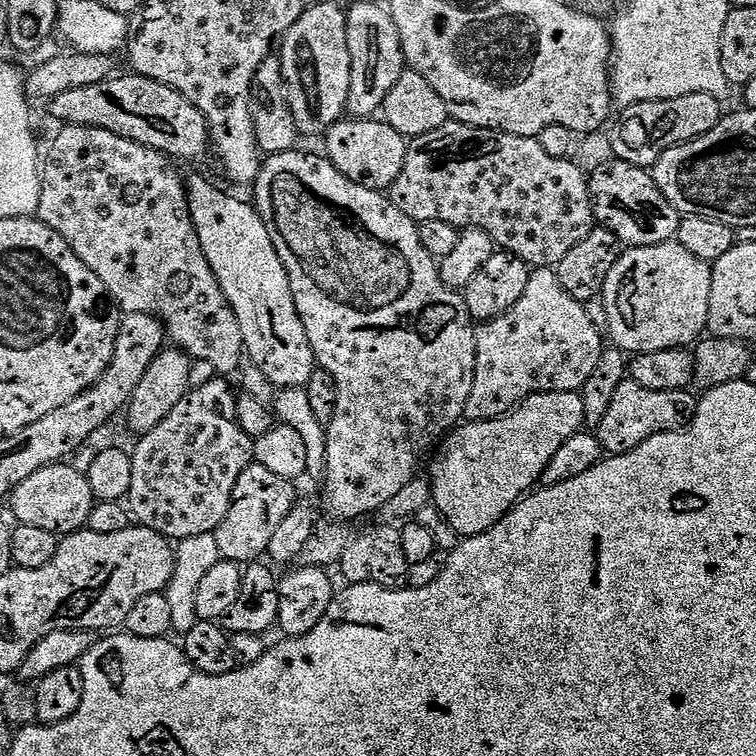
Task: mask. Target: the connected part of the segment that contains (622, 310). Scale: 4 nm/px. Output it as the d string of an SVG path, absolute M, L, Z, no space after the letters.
M679 242L649 248L628 248L610 270L602 293L604 312L608 315L608 332L612 335L611 343L625 354L662 352L671 348L684 350L695 345L708 327L711 289L712 270L709 261L699 260Z

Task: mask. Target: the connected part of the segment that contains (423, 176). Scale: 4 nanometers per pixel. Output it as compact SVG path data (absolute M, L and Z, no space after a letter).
M467 126L456 131L460 132L446 137L445 140L438 141L433 148L424 148L421 152L413 151L404 164L402 174L392 185L390 189L392 203L404 211L410 219L419 222L421 225L432 224L437 220L440 224L449 224L450 227L456 228L455 230L480 228L496 246L499 246L505 252L522 258L533 269L548 268L551 264L552 267L560 265L562 258L566 258L566 254L570 254L570 250L574 250L593 232L594 217L592 214L592 191L588 188L589 177L576 165L576 162L562 158L550 158L550 154L546 154L546 150L542 150L539 139L531 136L515 136L509 132L492 132L488 128L470 128Z

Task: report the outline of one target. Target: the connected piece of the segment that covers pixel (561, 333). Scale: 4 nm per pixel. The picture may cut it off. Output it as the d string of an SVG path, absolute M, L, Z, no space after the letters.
M552 282L552 285L548 288L549 296L536 296L533 295L531 298L525 298L517 302L516 305L511 308L505 316L497 316L496 319L490 320L479 325L478 328L478 339L476 341L476 366L477 369L484 370L484 368L497 368L500 372L525 372L528 375L528 381L525 382L524 388L525 393L528 394L539 394L542 392L580 392L583 389L584 384L594 374L594 366L598 366L600 361L600 355L604 353L606 344L605 341L600 341L600 332L596 329L594 321L588 317L588 312L581 301L575 300L575 298L565 290L559 282Z

